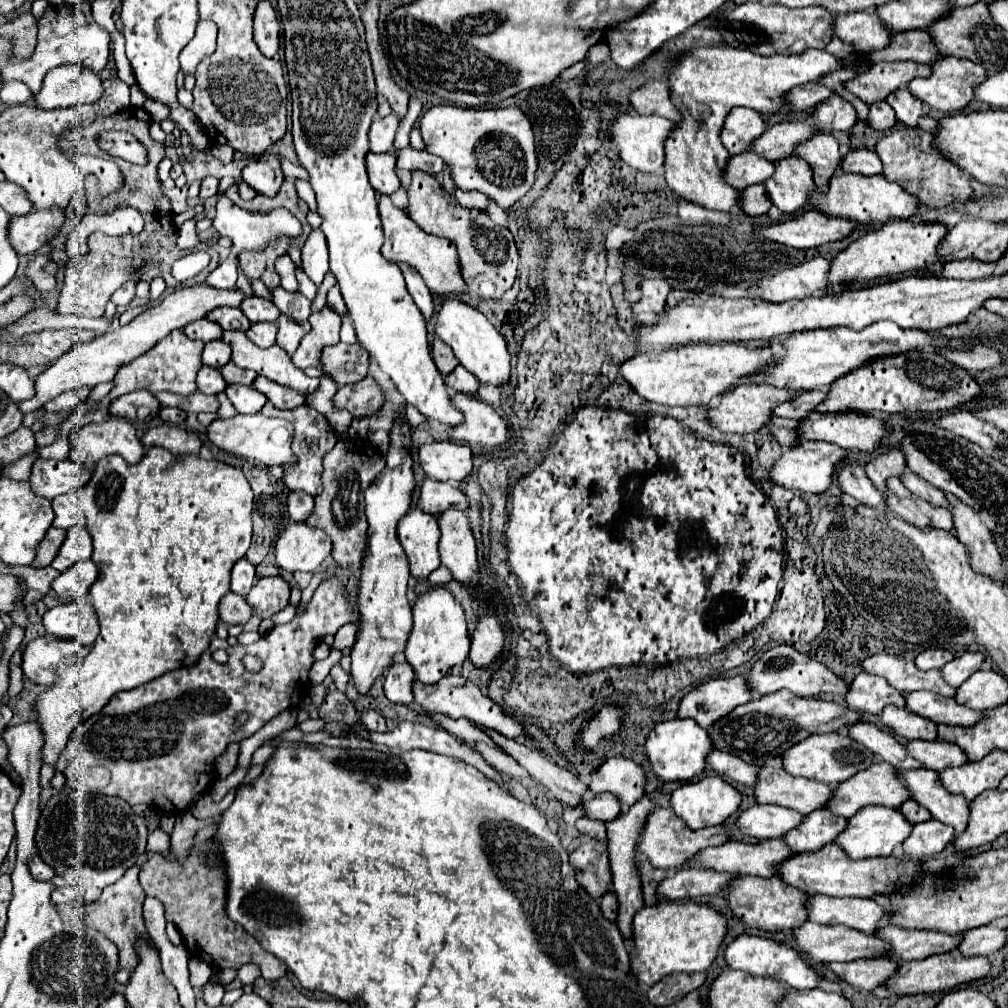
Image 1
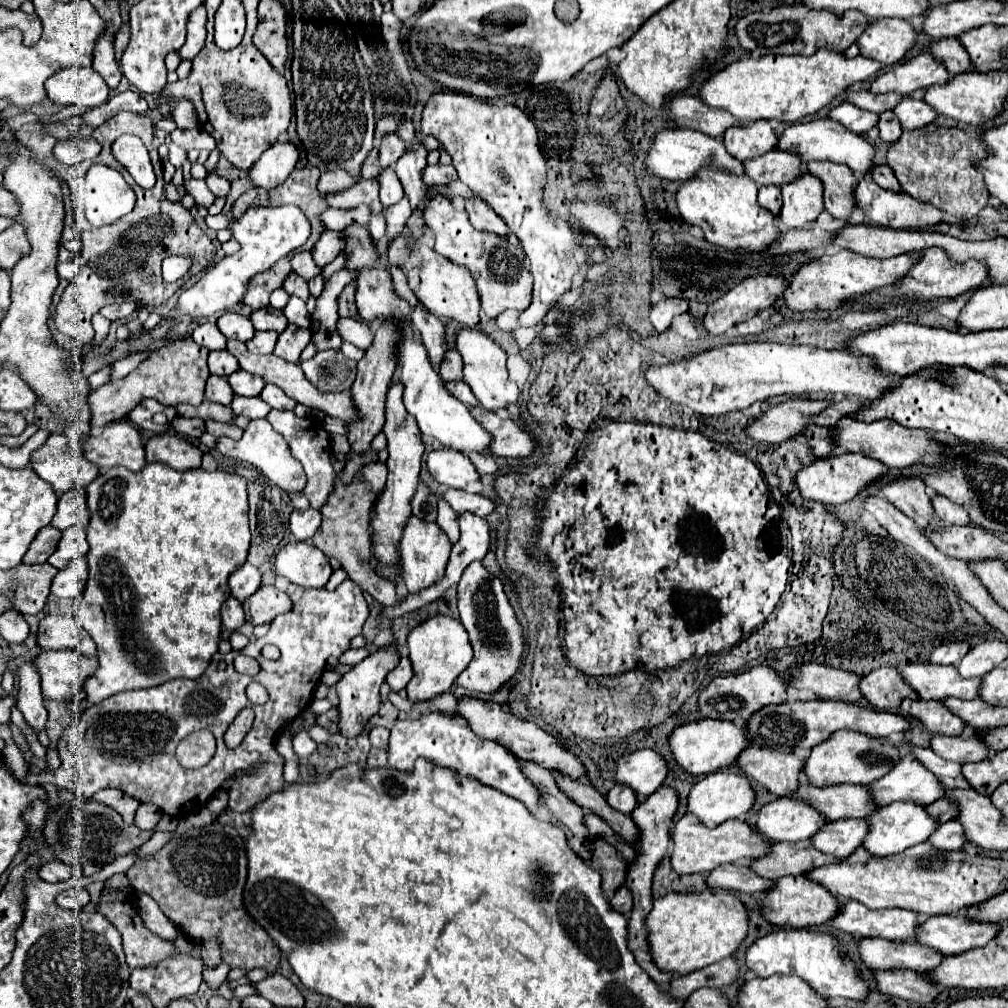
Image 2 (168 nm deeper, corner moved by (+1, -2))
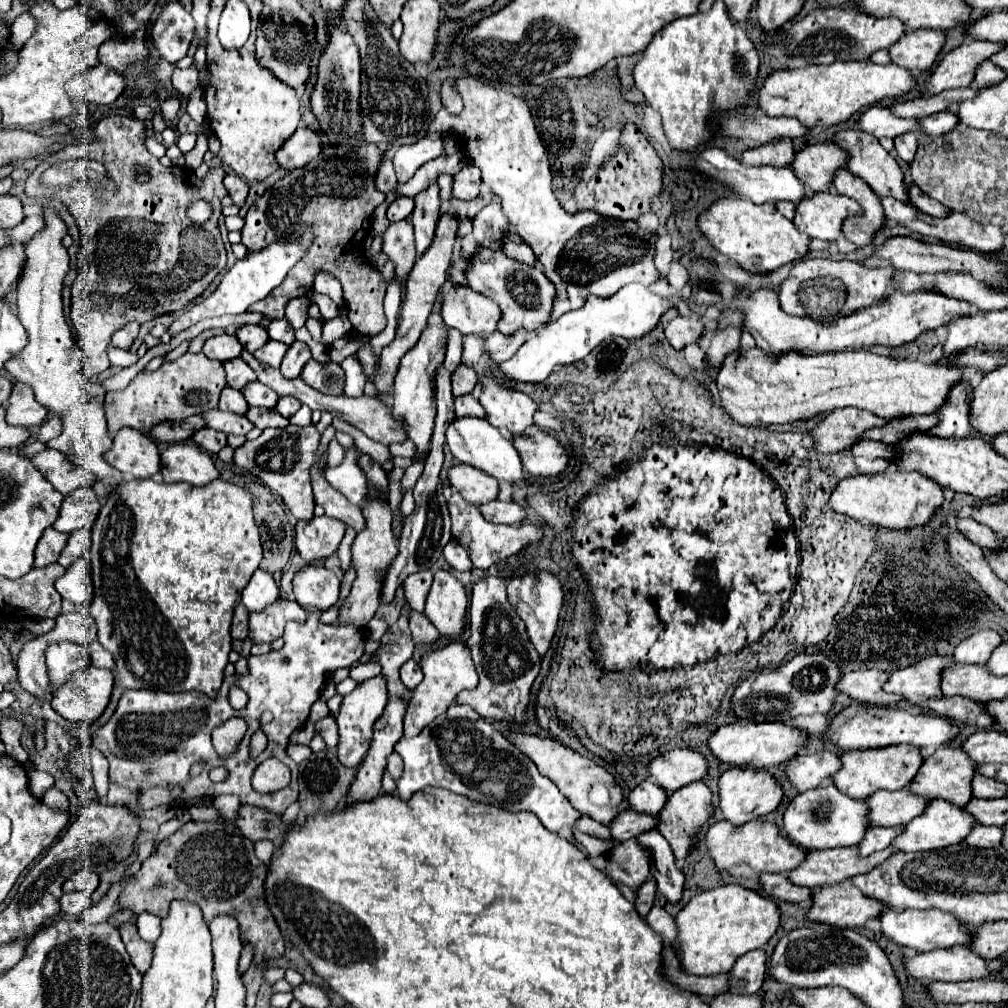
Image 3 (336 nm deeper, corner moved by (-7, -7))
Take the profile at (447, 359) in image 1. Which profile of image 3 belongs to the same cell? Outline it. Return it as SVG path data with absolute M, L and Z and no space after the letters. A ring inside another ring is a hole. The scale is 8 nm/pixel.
M459 364L457 370L453 372L453 396L463 396L469 394L477 384L477 374L465 364Z

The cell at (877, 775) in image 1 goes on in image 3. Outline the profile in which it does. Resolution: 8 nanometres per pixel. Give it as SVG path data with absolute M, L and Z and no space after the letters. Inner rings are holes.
M937 748L935 754L923 760L917 776L913 782L907 786L909 792L915 792L917 796L927 796L929 800L933 798L943 798L951 800L955 806L965 806L971 800L971 776L975 774L977 764L967 760L967 754L961 748Z

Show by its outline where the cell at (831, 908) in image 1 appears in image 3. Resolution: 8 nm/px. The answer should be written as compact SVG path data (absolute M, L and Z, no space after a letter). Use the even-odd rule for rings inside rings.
M889 910L883 912L879 918L881 922L881 934L895 942L897 946L907 946L917 952L929 952L935 948L949 948L955 944L967 944L967 926L959 922L955 916L943 914L939 910ZM961 934L961 940L959 940Z

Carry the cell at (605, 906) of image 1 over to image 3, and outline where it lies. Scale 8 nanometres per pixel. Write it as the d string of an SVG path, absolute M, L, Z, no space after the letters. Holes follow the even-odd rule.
M649 876L649 880L637 890L637 898L635 898L635 908L639 912L641 918L645 918L653 906L653 898L655 898L657 886L655 886L655 878Z

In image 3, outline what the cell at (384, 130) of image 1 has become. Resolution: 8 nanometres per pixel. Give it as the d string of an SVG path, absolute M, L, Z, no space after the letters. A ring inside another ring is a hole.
M421 138L415 144L409 146L399 146L395 156L393 156L393 166L397 172L399 182L407 182L417 168L421 168L425 162L437 158L443 154L443 142L441 138L431 140L431 138Z

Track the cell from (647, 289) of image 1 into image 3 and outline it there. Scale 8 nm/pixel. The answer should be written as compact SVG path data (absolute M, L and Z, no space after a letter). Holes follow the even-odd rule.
M677 316L665 326L665 336L671 342L675 350L685 348L687 344L695 342L703 334L703 322L699 318L689 318L689 316Z

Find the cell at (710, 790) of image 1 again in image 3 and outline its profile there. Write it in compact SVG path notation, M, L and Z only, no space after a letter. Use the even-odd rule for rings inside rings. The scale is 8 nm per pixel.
M731 768L723 772L719 778L719 808L727 822L733 826L743 826L753 818L761 818L773 812L783 798L783 790L775 778L771 778L765 770L751 770L751 768Z

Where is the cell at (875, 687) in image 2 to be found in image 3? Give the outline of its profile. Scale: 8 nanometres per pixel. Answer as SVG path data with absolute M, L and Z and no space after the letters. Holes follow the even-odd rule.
M931 656L907 668L895 670L883 690L889 694L899 694L911 704L925 704L929 698L941 698L941 670L947 668L947 658Z

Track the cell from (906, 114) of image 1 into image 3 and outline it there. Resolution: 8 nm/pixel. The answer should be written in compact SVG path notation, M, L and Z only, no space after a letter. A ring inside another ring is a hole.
M951 110L935 112L935 114L929 114L929 116L917 118L917 120L919 120L919 132L921 134L935 134L935 136L941 136L941 134L949 132L959 122L957 114L951 112Z

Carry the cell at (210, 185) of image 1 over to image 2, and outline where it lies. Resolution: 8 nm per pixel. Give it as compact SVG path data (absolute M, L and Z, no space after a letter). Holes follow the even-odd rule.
M211 173L211 175L207 177L207 185L209 185L209 189L211 189L217 197L227 197L227 193L229 193L229 189L231 189L231 181L225 179L225 177L221 177L221 175L217 175L217 173Z

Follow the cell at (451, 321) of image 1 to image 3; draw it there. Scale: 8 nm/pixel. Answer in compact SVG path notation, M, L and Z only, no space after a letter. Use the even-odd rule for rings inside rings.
M485 372L479 384L483 388L479 402L487 410L489 424L509 434L523 434L533 424L537 404L527 394L509 388L505 380L495 378L491 372Z

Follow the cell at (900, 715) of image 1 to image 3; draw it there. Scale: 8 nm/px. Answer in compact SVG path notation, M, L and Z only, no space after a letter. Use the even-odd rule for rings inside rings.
M963 696L929 700L927 708L933 714L955 724L967 724L967 726L977 726L977 728L991 728L993 724L993 718L983 710L983 704L963 698Z

